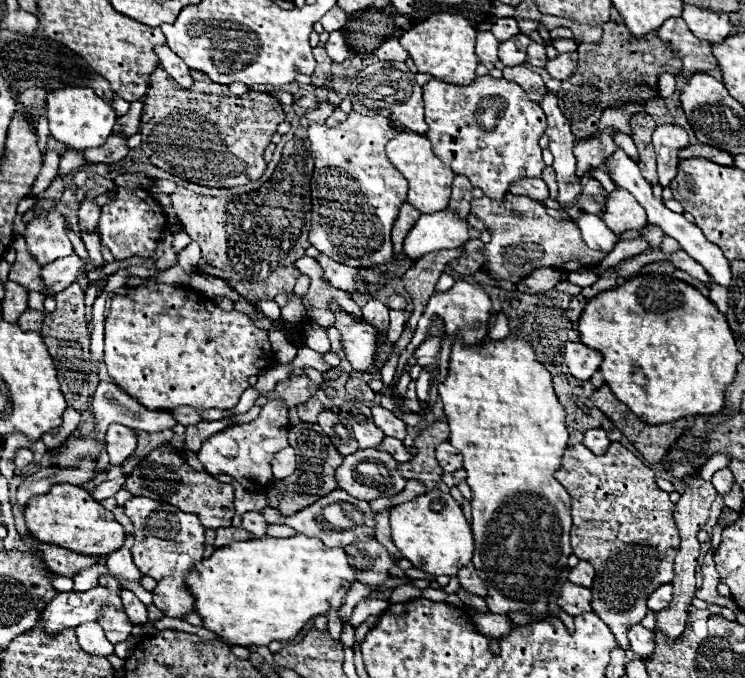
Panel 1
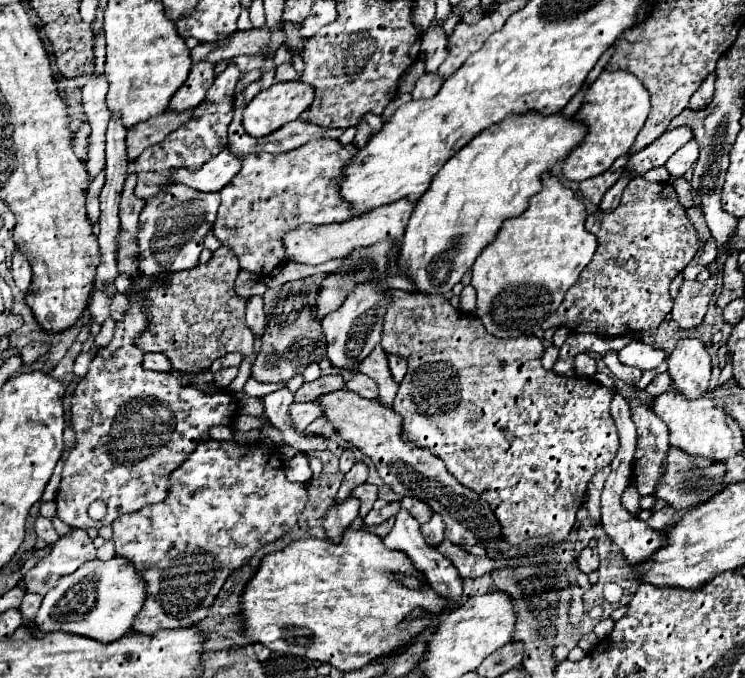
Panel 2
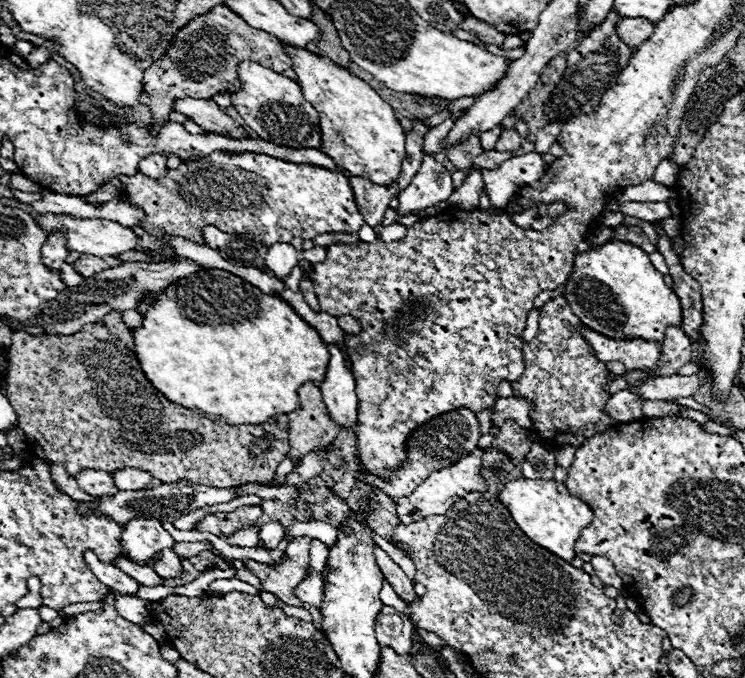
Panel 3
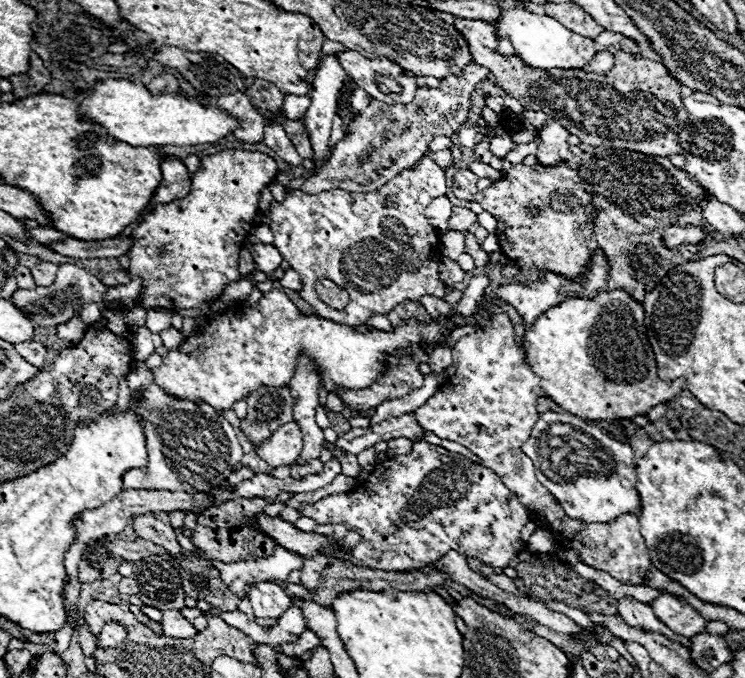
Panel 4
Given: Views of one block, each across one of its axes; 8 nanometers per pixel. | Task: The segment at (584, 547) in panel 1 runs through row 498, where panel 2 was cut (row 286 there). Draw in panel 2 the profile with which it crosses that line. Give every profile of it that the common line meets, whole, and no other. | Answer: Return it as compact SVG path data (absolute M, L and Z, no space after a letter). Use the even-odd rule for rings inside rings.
M644 178L630 180L620 206L612 212L598 210L590 214L586 230L596 236L598 250L576 284L566 292L564 304L544 320L542 330L564 326L576 334L590 332L614 338L660 326L672 310L670 282L700 250L698 232L688 220L674 186Z

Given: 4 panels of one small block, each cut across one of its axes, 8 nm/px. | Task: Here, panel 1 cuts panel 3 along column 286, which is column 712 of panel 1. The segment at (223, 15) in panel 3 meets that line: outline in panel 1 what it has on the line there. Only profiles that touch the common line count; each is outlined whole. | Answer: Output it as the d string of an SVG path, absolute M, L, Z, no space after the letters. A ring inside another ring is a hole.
M668 18L660 28L658 28L658 36L672 44L672 50L676 52L676 56L682 60L684 68L682 74L684 76L692 76L698 72L706 72L706 70L714 70L718 68L716 58L712 56L710 44L704 40L698 40L686 26L686 22L682 18Z

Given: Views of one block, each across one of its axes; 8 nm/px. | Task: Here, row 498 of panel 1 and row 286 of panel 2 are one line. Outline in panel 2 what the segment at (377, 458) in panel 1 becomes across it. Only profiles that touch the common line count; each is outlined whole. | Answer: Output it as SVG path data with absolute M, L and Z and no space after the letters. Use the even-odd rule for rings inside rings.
M374 276L370 282L358 284L358 288L348 296L348 300L344 302L344 306L340 306L336 312L328 314L322 320L322 330L326 336L326 346L328 346L328 360L332 362L332 366L342 368L342 370L350 370L354 366L360 366L362 360L376 348L376 344L380 342L380 334L382 334L382 322L384 322L384 314L386 308L390 304L390 296L382 294L380 290L376 290L374 282L380 276Z

